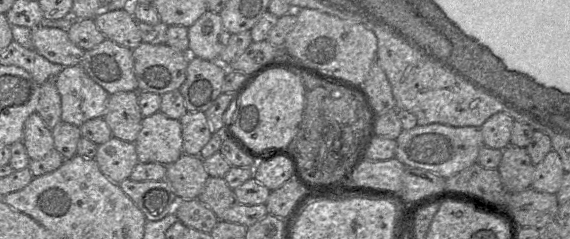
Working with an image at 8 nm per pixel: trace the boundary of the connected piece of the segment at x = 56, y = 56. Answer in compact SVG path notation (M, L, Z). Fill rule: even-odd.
M41 24L31 28L33 49L52 63L80 65L85 50L70 40L66 29Z

